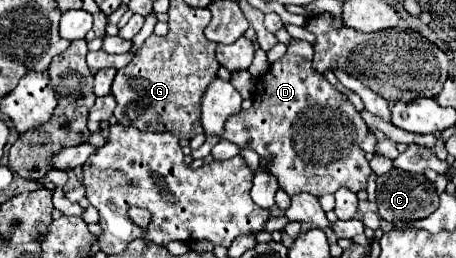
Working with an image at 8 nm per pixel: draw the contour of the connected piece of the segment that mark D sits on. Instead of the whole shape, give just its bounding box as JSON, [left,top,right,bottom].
[223,39,371,197]

